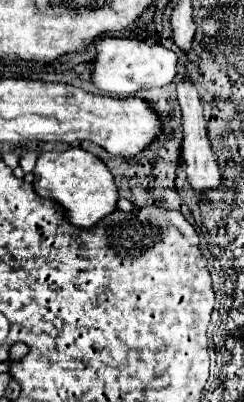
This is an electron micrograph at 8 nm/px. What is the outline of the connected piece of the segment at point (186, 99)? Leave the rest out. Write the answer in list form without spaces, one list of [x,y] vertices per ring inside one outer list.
[[[185,78],[183,82],[177,84],[177,98],[179,98],[179,104],[181,104],[181,112],[183,112],[183,158],[185,158],[185,164],[187,164],[187,176],[189,176],[189,184],[193,186],[195,194],[201,196],[205,190],[209,188],[215,188],[221,184],[221,172],[219,172],[219,166],[217,166],[217,158],[211,150],[211,142],[207,138],[207,122],[205,122],[205,116],[203,116],[203,104],[201,104],[201,96],[197,92],[197,88],[193,86],[193,80],[191,78]]]

